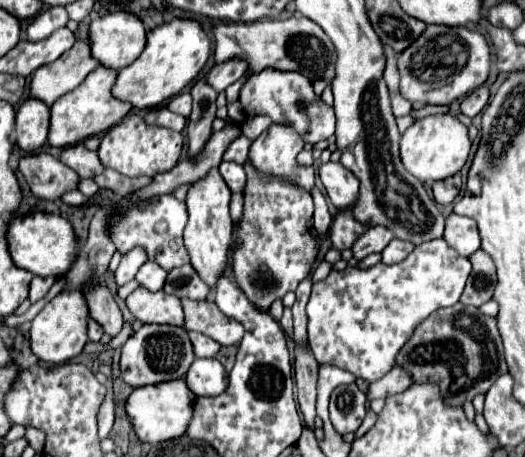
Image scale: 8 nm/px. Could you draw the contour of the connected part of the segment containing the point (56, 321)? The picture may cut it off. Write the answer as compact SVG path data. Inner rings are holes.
M68 291L68 293L56 295L32 321L32 327L30 327L32 353L40 361L50 365L68 363L70 359L78 357L84 351L84 345L88 343L86 325L88 325L88 307L86 307L84 295L80 291Z

